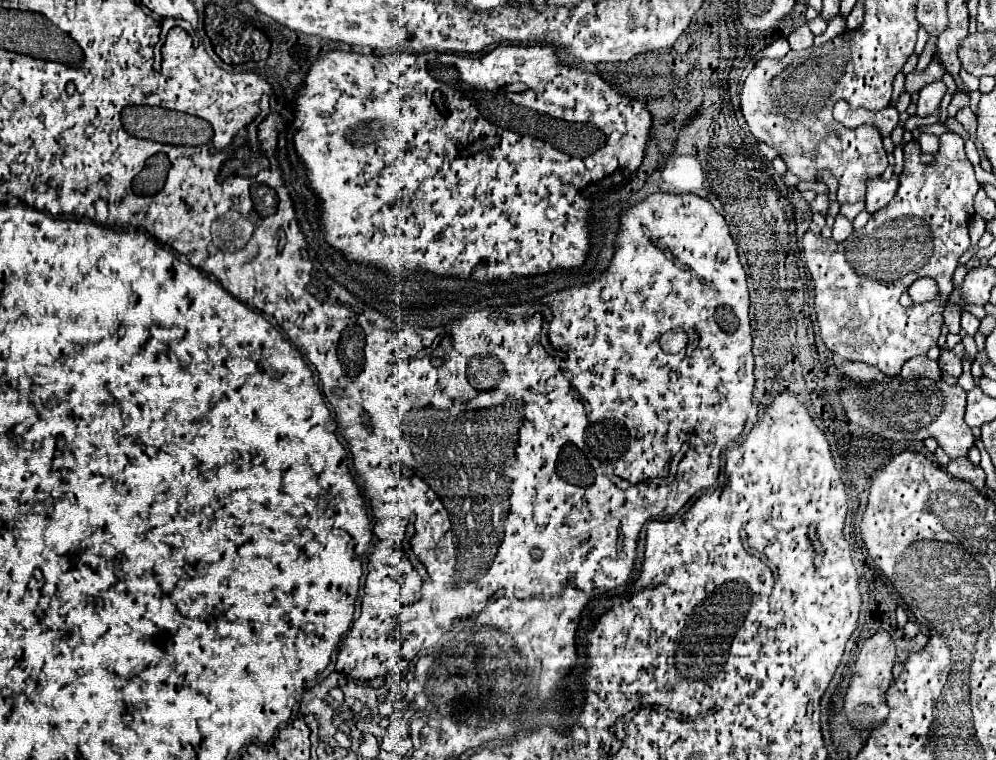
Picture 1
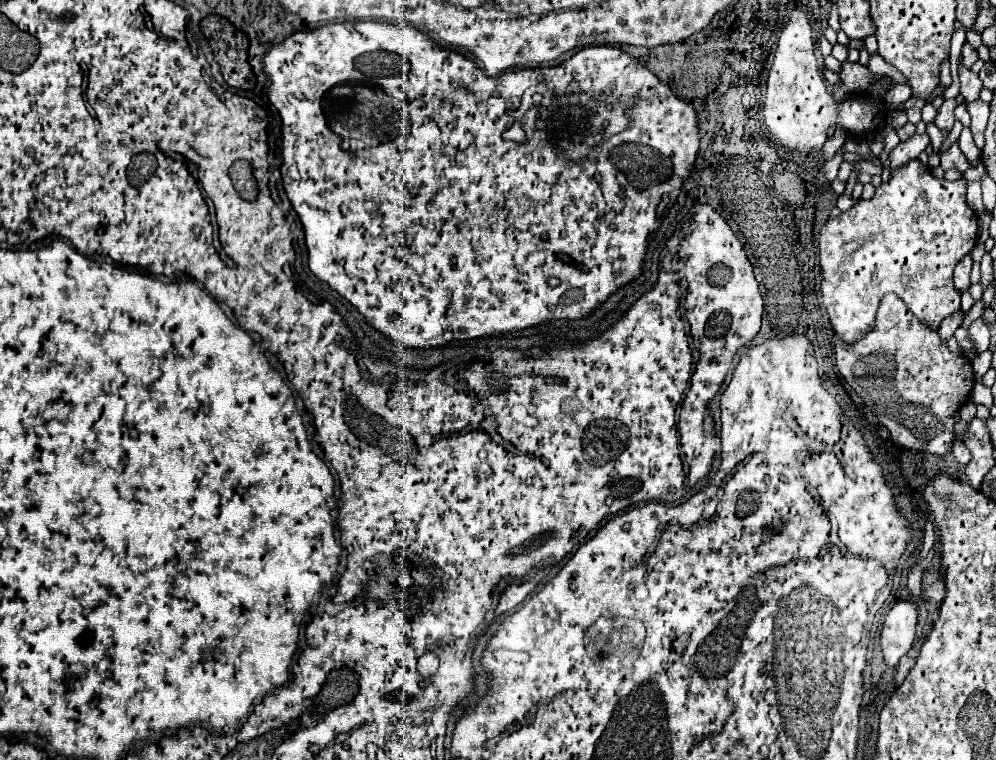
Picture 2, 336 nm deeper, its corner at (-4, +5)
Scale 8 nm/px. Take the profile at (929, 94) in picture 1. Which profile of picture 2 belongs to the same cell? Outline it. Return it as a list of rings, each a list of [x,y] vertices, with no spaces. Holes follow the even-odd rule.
[[[945,100],[943,102],[943,106],[939,108],[939,114],[937,114],[937,120],[935,120],[937,128],[947,130],[947,132],[953,128],[953,124],[955,124],[955,114],[953,114],[955,106],[957,106],[957,100]]]

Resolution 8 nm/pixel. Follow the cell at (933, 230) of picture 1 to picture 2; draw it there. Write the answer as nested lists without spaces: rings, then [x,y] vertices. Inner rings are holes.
[[[911,160],[911,162],[905,162],[901,168],[893,170],[891,172],[891,178],[887,184],[881,184],[875,192],[875,196],[871,200],[859,200],[851,210],[839,214],[837,218],[829,218],[825,222],[825,226],[821,228],[821,236],[819,236],[819,266],[821,266],[821,298],[823,298],[823,304],[827,308],[827,314],[829,314],[829,320],[835,328],[835,332],[845,340],[845,342],[855,342],[859,340],[861,336],[865,336],[871,328],[873,328],[873,320],[875,320],[875,312],[877,312],[877,306],[879,306],[879,300],[887,294],[887,292],[895,292],[905,304],[907,308],[923,322],[929,324],[929,328],[939,328],[941,320],[953,312],[957,312],[961,308],[959,304],[959,290],[955,288],[953,284],[953,268],[957,266],[957,262],[969,254],[977,242],[977,214],[967,206],[965,202],[965,186],[967,186],[967,180],[955,180],[955,182],[947,182],[947,180],[937,180],[919,160]]]

